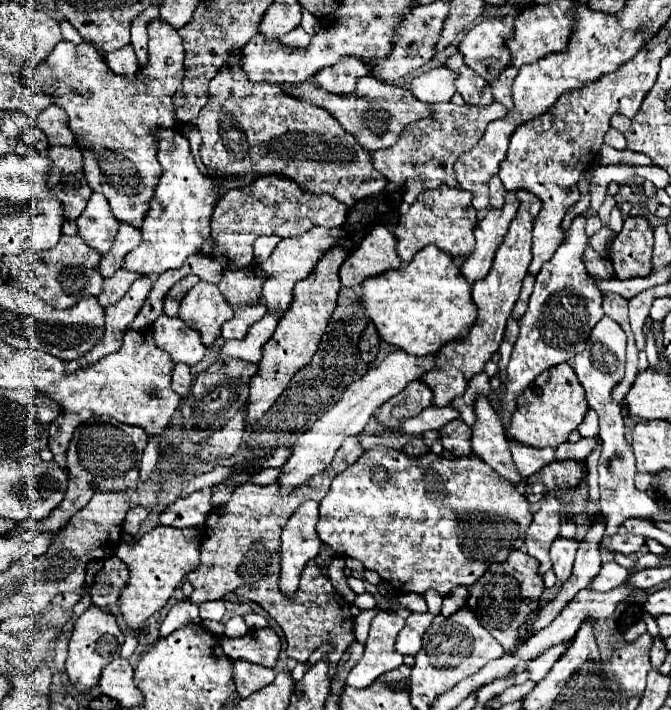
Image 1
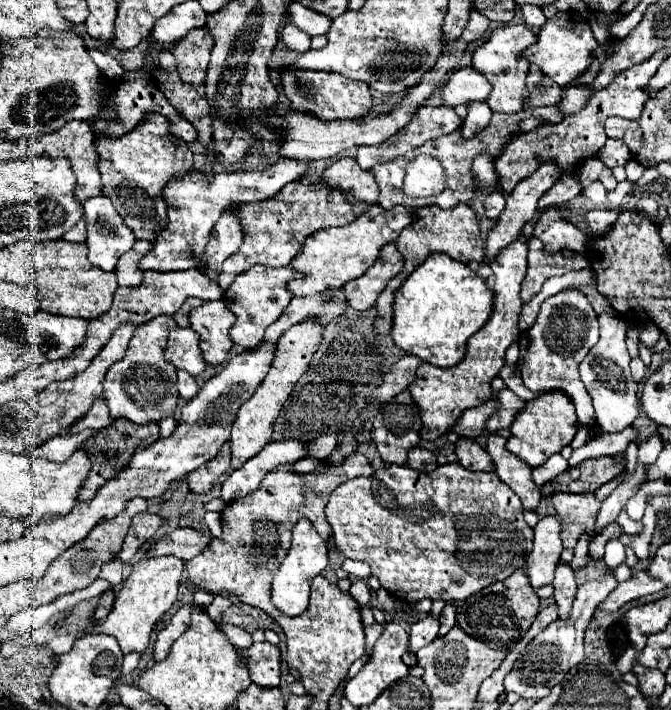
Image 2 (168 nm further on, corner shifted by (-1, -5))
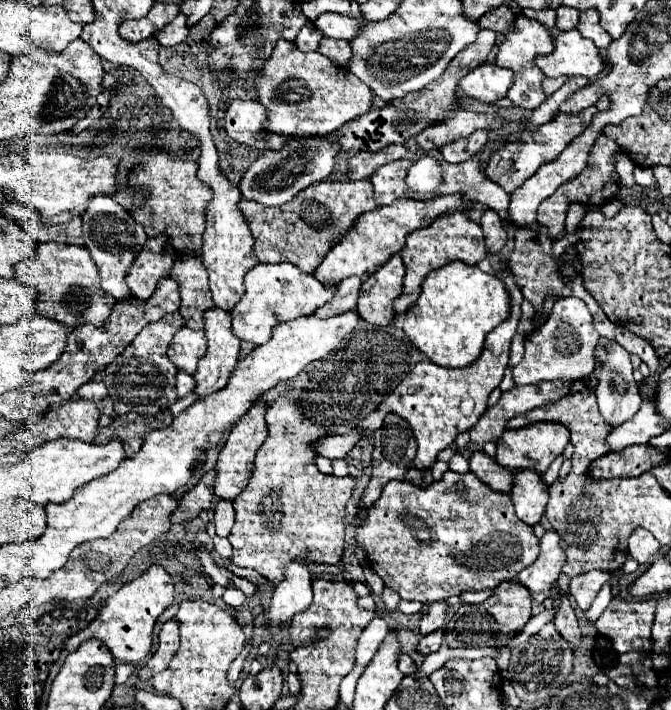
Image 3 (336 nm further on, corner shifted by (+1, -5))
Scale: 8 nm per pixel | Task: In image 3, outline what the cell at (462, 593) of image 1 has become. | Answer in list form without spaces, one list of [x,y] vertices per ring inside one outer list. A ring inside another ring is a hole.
[[[434,631],[432,635],[422,637],[420,643],[418,643],[418,647],[416,647],[416,651],[422,653],[422,655],[428,655],[428,653],[438,651],[440,645],[442,645],[442,635],[444,635],[444,631]]]

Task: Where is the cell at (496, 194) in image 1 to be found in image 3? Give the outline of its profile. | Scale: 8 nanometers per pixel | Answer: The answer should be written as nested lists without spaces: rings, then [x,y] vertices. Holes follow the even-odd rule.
[[[486,211],[482,215],[480,227],[484,231],[484,241],[486,241],[488,251],[490,253],[498,253],[508,241],[508,231],[504,229],[504,225],[502,225],[500,217],[496,215],[496,211]]]

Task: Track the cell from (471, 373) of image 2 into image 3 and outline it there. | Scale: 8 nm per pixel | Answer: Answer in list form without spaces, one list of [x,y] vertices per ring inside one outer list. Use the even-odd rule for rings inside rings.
[[[508,271],[508,277],[504,277],[502,281],[506,283],[508,293],[512,297],[512,313],[504,323],[500,323],[496,329],[492,329],[488,333],[480,359],[476,359],[472,365],[468,365],[464,369],[446,369],[446,367],[434,365],[428,359],[420,361],[410,371],[410,375],[396,387],[396,391],[390,393],[382,401],[382,405],[376,411],[372,411],[358,425],[360,431],[376,431],[388,413],[400,415],[412,427],[412,433],[414,433],[414,439],[418,445],[414,467],[424,471],[424,469],[432,469],[438,453],[444,451],[446,447],[450,447],[458,433],[470,431],[478,423],[478,419],[484,415],[490,393],[500,385],[504,369],[508,365],[510,339],[516,335],[516,327],[520,321],[520,303],[524,299],[522,293],[518,293],[518,287],[516,287],[510,271]]]

